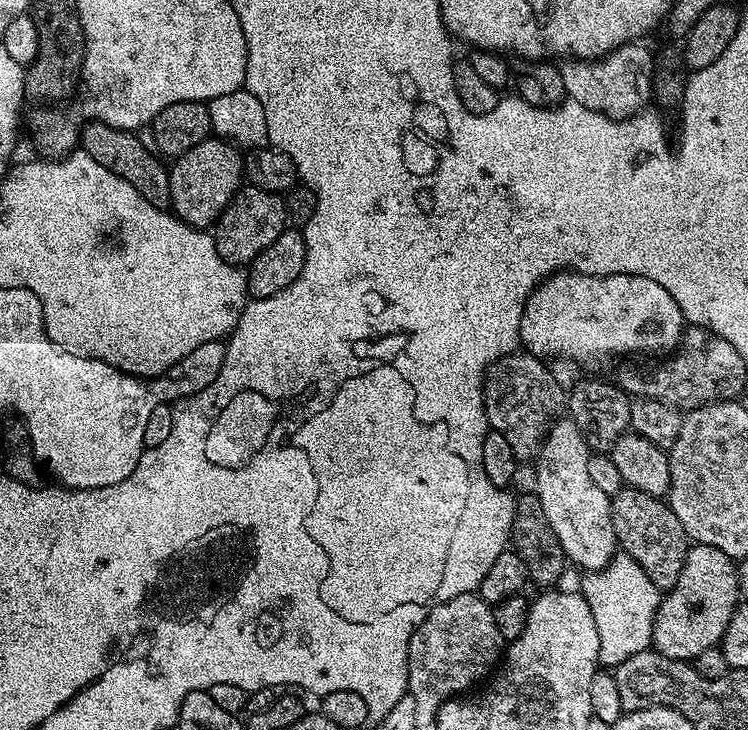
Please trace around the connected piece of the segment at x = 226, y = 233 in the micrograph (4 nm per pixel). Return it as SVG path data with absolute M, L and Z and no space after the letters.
M244 186L232 197L214 225L216 249L227 264L247 266L255 256L262 254L262 250L266 250L266 246L270 246L270 242L274 242L274 238L278 238L278 234L284 232L285 227L283 199L275 192Z

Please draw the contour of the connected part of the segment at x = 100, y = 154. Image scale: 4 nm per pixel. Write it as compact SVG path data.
M89 119L87 123L88 125L84 129L81 127L78 132L78 144L82 151L90 154L90 158L94 162L102 162L102 166L106 166L106 170L126 178L126 182L133 184L148 200L153 202L168 200L169 165L147 143L144 145L136 137L139 135L135 131L115 128L102 123L101 120Z

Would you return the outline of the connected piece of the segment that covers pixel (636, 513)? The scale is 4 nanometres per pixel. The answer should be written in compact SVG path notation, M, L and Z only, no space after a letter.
M625 486L618 495L612 497L611 525L614 526L619 549L646 570L656 588L665 592L677 584L682 566L685 565L690 541L680 519L667 501Z

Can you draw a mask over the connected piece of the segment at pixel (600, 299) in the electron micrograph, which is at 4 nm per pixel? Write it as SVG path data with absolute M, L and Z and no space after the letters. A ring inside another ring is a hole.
M561 270L544 283L537 284L528 295L520 319L519 343L523 351L541 358L564 355L572 360L584 360L587 356L620 356L623 352L671 353L686 331L686 321L678 302L674 302L668 292L659 290L619 292L616 284L615 279L606 276L587 276L571 270Z

